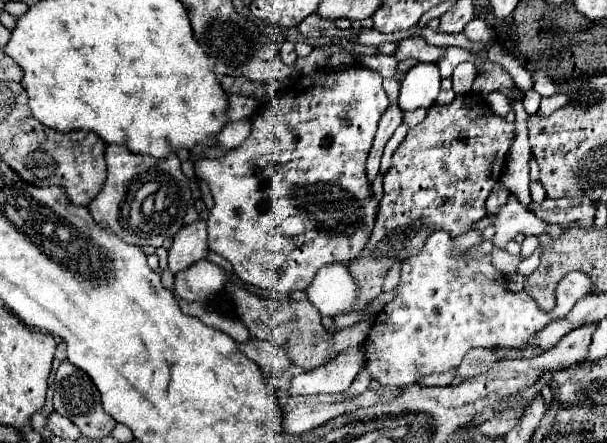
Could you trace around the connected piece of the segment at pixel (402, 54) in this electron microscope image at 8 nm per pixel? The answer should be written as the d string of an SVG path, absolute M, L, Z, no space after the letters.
M420 33L398 41L398 47L396 47L396 53L394 53L394 57L396 57L398 61L404 61L404 59L436 61L440 55L442 55L442 47L432 47L432 45L428 45Z

